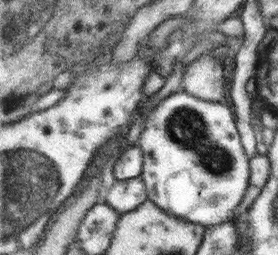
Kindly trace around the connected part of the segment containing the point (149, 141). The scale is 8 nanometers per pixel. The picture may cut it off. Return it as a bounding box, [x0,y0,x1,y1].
[137,93,252,227]

